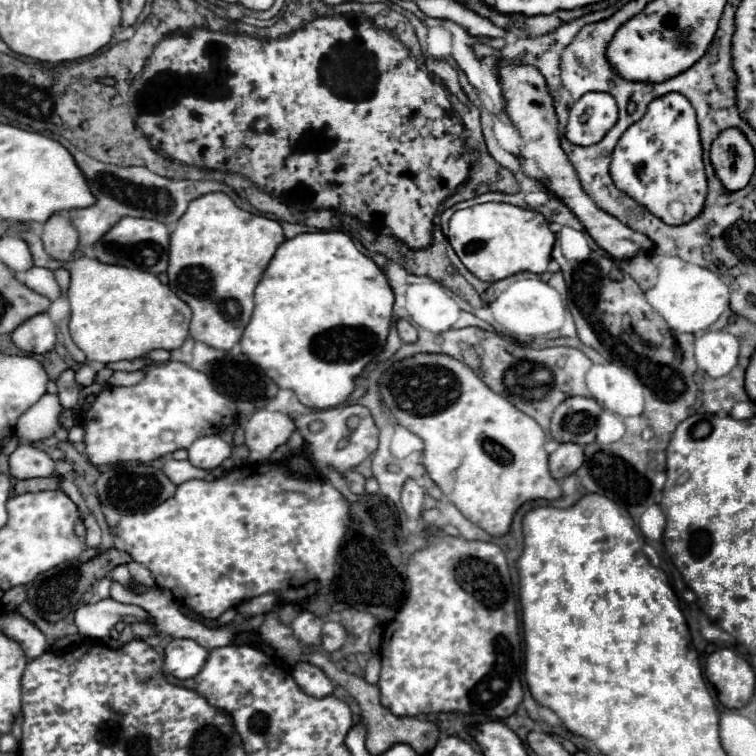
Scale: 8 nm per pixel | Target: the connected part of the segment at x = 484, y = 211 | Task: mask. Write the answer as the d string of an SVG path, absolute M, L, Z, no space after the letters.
M489 202L457 210L449 220L449 242L471 274L479 280L495 282L517 272L543 274L551 260L555 234L539 212Z

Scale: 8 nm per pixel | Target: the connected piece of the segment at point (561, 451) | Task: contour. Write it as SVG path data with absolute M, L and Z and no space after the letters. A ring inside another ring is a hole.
M559 444L559 448L549 456L549 470L555 480L563 480L577 472L583 462L585 456L579 444Z

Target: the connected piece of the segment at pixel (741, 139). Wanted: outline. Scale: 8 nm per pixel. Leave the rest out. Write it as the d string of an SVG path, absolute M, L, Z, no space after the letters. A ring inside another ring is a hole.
M739 128L723 130L711 146L711 162L731 192L745 188L755 172L755 150Z

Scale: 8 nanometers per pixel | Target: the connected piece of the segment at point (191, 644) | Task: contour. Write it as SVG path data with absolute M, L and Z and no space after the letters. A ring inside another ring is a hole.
M175 638L165 648L163 672L175 678L193 678L207 660L207 648L199 646L195 640Z

